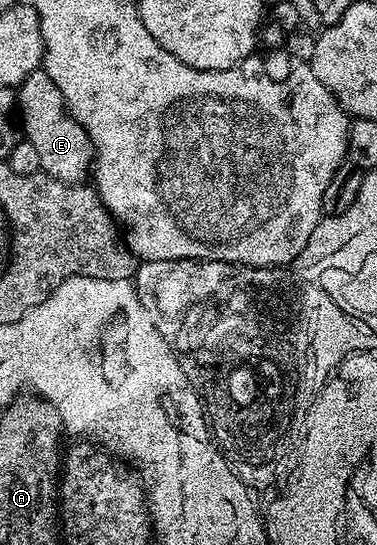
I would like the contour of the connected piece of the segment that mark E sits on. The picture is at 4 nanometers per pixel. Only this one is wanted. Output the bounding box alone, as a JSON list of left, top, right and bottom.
[18,70,94,184]

